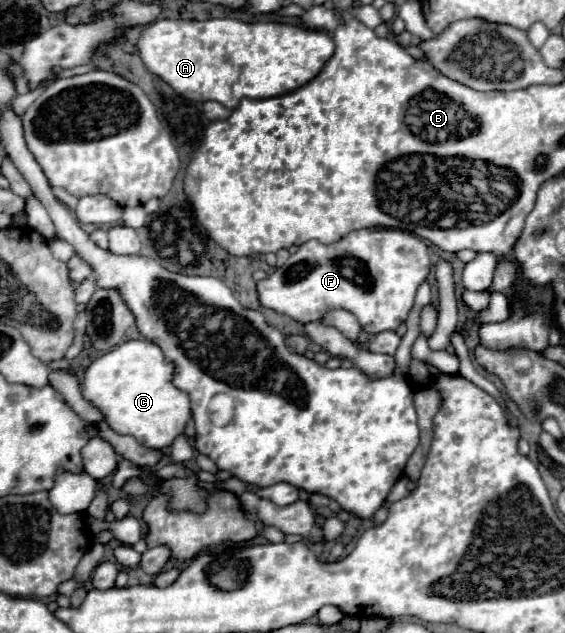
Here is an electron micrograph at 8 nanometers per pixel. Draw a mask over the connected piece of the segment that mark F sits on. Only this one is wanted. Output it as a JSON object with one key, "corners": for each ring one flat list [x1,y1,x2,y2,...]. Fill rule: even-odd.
{"corners":[[391,228,355,230,333,244,321,244,319,240,309,240,301,244,299,250,291,254,281,268,277,268,273,274,257,282,257,294,261,306,271,308,275,312,283,312,295,318,297,322,313,322,319,320,329,310,343,308,357,316,359,324,367,334,379,334,385,330,397,330,397,326,405,322,413,306,417,288,421,286,421,282,427,280,429,270,431,262,427,246,413,234]]}

